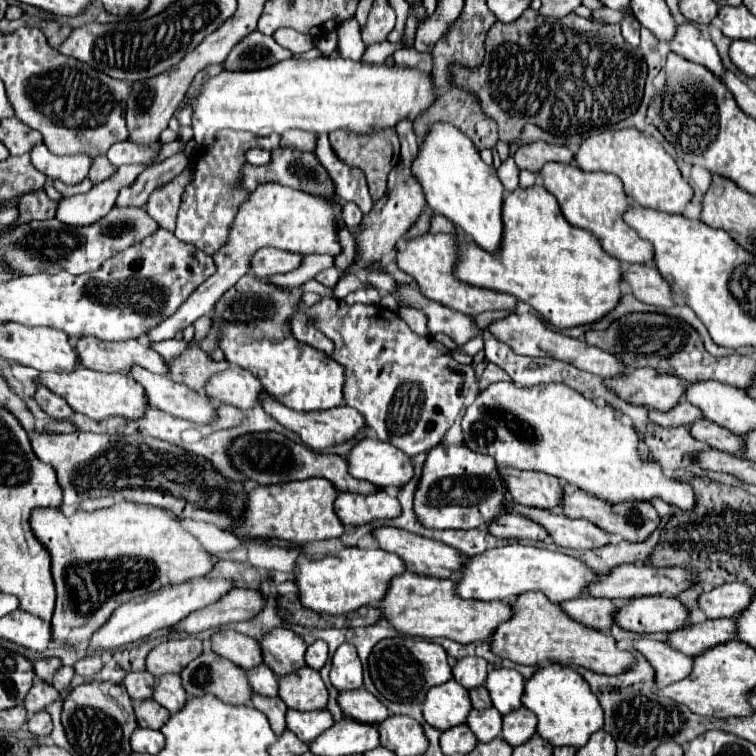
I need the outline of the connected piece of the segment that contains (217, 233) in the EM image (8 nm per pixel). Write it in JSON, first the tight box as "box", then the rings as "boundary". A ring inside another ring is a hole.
{"box":[176,130,280,254],"boundary":[[[222,130],[220,138],[210,148],[204,148],[196,158],[194,158],[194,180],[190,186],[186,186],[182,194],[182,204],[178,212],[178,224],[176,224],[176,238],[200,248],[206,254],[214,254],[228,236],[228,228],[232,224],[232,218],[240,206],[248,198],[246,190],[234,190],[234,182],[240,176],[240,166],[246,162],[244,152],[250,148],[264,148],[264,150],[274,150],[280,146],[280,134],[270,134],[270,136],[254,136],[254,134],[244,134],[244,132],[232,132],[232,130]]]}

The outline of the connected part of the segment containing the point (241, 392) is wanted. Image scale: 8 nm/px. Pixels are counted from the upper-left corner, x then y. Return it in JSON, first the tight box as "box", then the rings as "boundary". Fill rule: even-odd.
{"box":[202,364,262,410],"boundary":[[[232,364],[226,370],[214,374],[202,392],[220,404],[232,404],[236,408],[248,410],[258,402],[262,384],[252,372]]]}

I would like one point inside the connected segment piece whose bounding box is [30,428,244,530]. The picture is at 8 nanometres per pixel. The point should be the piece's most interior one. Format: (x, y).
(141, 469)

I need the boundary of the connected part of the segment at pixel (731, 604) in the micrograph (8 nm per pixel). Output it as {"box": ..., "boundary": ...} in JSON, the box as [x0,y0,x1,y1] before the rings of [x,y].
{"box":[698,582,754,618],"boundary":[[[740,582],[722,584],[710,592],[702,592],[698,598],[698,608],[704,610],[708,618],[736,618],[738,610],[748,604],[752,594],[754,590]]]}

